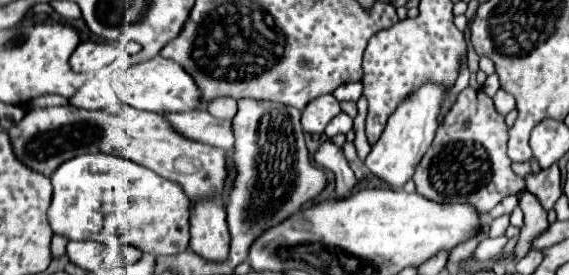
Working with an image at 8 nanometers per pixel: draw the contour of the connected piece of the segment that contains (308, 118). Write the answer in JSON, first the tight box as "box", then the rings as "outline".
{"box":[301,94,341,134],"outline":[[[327,94],[321,96],[317,100],[313,100],[301,114],[301,124],[305,132],[317,132],[321,134],[325,130],[325,126],[341,112],[339,102],[335,100],[335,96]]]}

